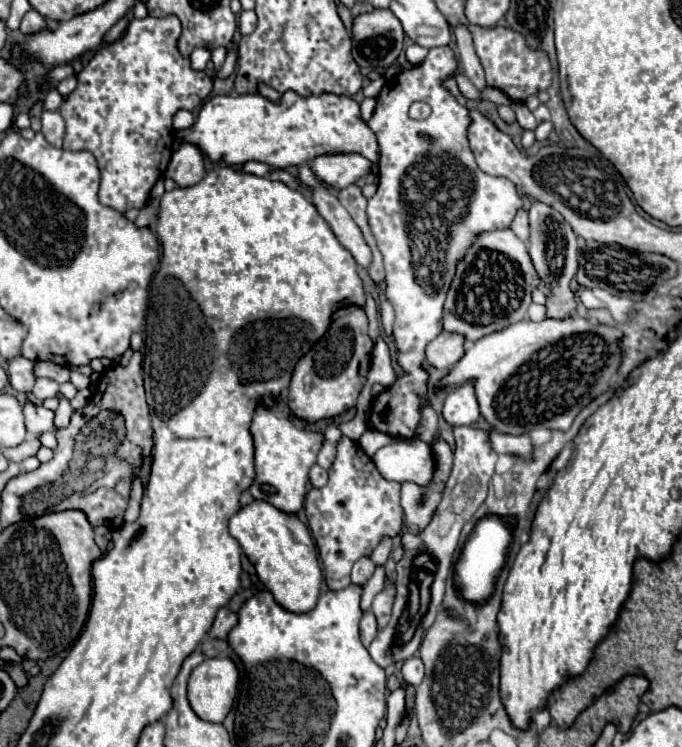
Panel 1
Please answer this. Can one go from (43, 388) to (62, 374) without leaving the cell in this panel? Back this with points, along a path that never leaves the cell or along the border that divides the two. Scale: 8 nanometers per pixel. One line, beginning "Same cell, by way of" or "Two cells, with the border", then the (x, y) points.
Two cells, with the border (37, 378), (45, 377), (48, 379), (53, 379), (54, 381), (57, 381), (60, 384)

